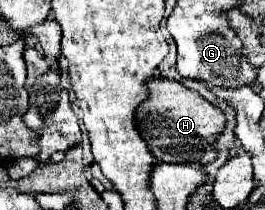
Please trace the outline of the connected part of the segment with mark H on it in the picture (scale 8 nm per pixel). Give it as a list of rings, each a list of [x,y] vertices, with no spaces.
[[[153,78],[147,82],[149,98],[137,108],[137,128],[149,150],[159,162],[173,164],[209,164],[217,158],[213,144],[223,134],[225,114],[209,104],[197,92],[185,88],[181,82],[167,78]]]

